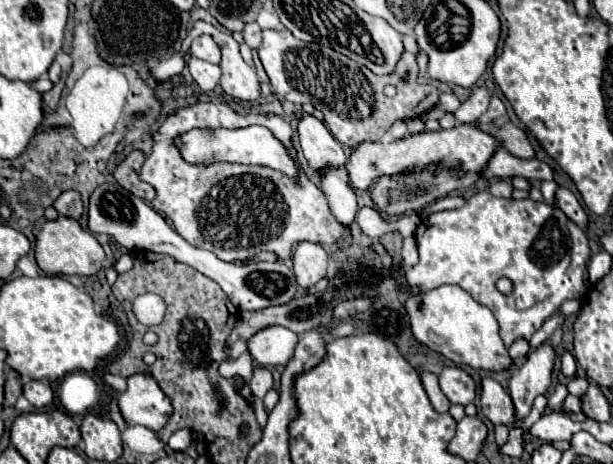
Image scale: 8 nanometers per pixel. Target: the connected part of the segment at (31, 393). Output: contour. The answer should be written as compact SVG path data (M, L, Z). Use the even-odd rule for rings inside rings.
M29 380L23 386L23 396L37 408L43 408L53 402L53 388L49 382L41 380Z

